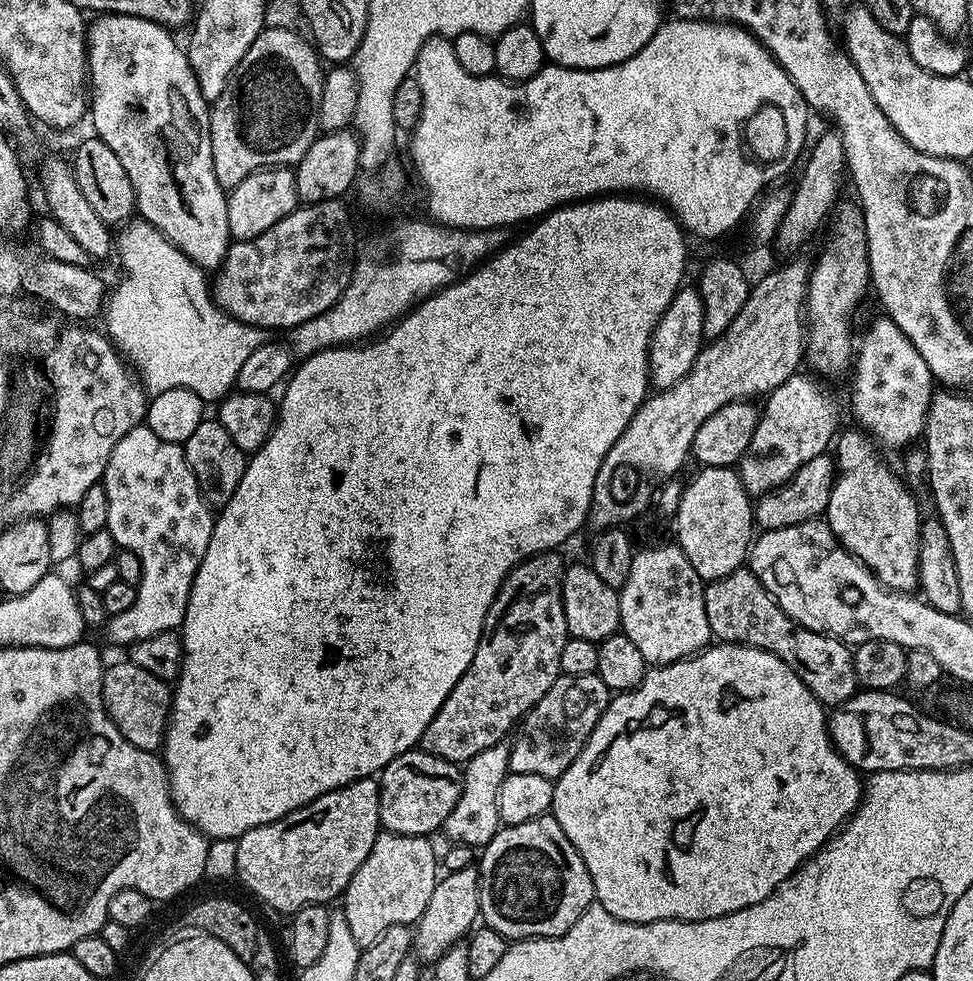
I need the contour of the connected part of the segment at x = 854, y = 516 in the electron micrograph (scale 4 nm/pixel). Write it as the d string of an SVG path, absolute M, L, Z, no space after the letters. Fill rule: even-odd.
M841 431L834 440L834 464L839 469L832 482L832 493L828 499L826 523L847 552L866 565L882 583L893 590L911 593L917 587L919 570L919 536L922 513L914 497L908 493L909 485L899 475L895 476L876 457L873 441L863 431Z

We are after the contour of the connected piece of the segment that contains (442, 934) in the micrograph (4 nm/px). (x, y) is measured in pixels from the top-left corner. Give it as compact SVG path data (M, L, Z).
M476 866L454 870L441 875L434 886L434 894L430 894L430 902L426 902L426 910L414 925L412 946L414 955L421 962L434 962L446 954L455 944L461 943L473 931L480 916L480 869Z

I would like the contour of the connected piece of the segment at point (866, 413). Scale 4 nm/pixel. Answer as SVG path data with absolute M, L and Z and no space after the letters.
M881 315L881 320L876 320L864 332L864 337L859 337L858 347L854 352L854 367L852 372L852 412L861 429L877 445L885 444L888 448L907 449L915 445L923 437L924 423L928 417L928 406L934 395L934 381L932 371L922 362L922 354L914 350L910 338L898 330L898 326L891 316Z

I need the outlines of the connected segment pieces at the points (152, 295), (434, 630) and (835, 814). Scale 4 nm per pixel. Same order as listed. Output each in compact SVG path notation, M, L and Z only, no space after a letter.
M132 218L127 221L119 229L119 234L115 237L114 248L118 253L120 252L120 260L124 263L124 268L128 271L128 277L117 286L116 289L111 289L110 299L104 304L102 308L102 325L103 331L106 333L109 340L116 345L121 357L134 369L135 375L138 377L139 383L143 385L149 393L155 394L162 390L170 390L171 388L185 388L186 390L194 390L194 394L198 394L198 398L202 398L206 402L219 402L229 395L230 389L235 383L236 374L242 362L246 360L254 352L257 344L261 343L262 332L261 329L256 328L252 324L243 324L241 320L236 320L232 316L224 312L215 300L212 299L210 293L209 283L205 280L205 269L200 268L190 258L186 258L186 254L182 254L180 248L176 248L172 243L163 236L154 225L148 223L143 218Z
M604 194L599 198L573 202L567 207L553 208L551 212L539 217L529 228L532 229L525 236L520 236L517 240L515 237L483 261L478 268L480 276L469 274L457 280L455 284L441 288L427 300L421 300L419 304L399 317L383 333L385 336L381 340L372 338L367 342L353 342L339 348L324 348L321 352L315 352L313 356L307 357L301 363L304 365L300 369L297 367L287 377L283 385L284 397L281 398L280 404L278 400L276 422L268 436L268 441L257 452L251 453L234 494L219 509L220 516L218 512L213 519L212 533L206 552L200 558L200 565L188 591L184 623L178 629L180 645L184 647L184 657L180 660L180 675L174 684L176 693L173 696L171 693L170 707L166 712L162 759L165 768L168 769L168 787L172 790L172 803L176 805L176 811L180 813L183 820L204 833L205 837L212 840L236 840L258 826L281 820L286 814L314 802L322 794L333 792L335 788L344 788L356 780L375 777L395 756L413 751L419 745L422 734L434 718L434 714L438 714L450 690L454 690L454 686L470 666L478 650L480 635L484 632L486 614L508 573L522 560L528 560L540 552L559 549L561 547L559 544L566 543L580 527L585 527L588 509L592 505L594 478L610 446L620 437L622 430L632 421L634 414L649 395L648 347L652 341L652 331L662 318L666 306L670 306L674 294L685 283L684 267L688 264L688 244L684 241L686 232L667 207L648 198L637 198L632 194Z
M723 642L713 643L683 660L674 661L673 664L649 667L638 687L631 688L628 692L615 693L609 699L608 709L604 711L602 718L598 718L598 726L594 726L594 730L588 741L584 743L584 748L578 754L578 758L574 758L572 765L558 777L555 785L556 789L550 809L551 815L556 817L558 826L562 826L566 838L570 838L570 842L578 850L578 854L592 879L595 903L601 904L606 911L614 914L614 918L634 922L635 924L649 924L655 920L709 920L762 902L778 885L789 880L792 873L797 872L800 865L806 863L827 840L836 835L841 825L859 808L862 799L861 773L840 757L840 751L834 747L832 737L828 734L828 716L826 715L825 705L821 704L820 699L804 685L802 678L798 678L798 674L794 674L794 670L790 670L790 666L786 666L786 662L782 662L774 654L763 652L760 648L749 648L746 644L726 644Z

